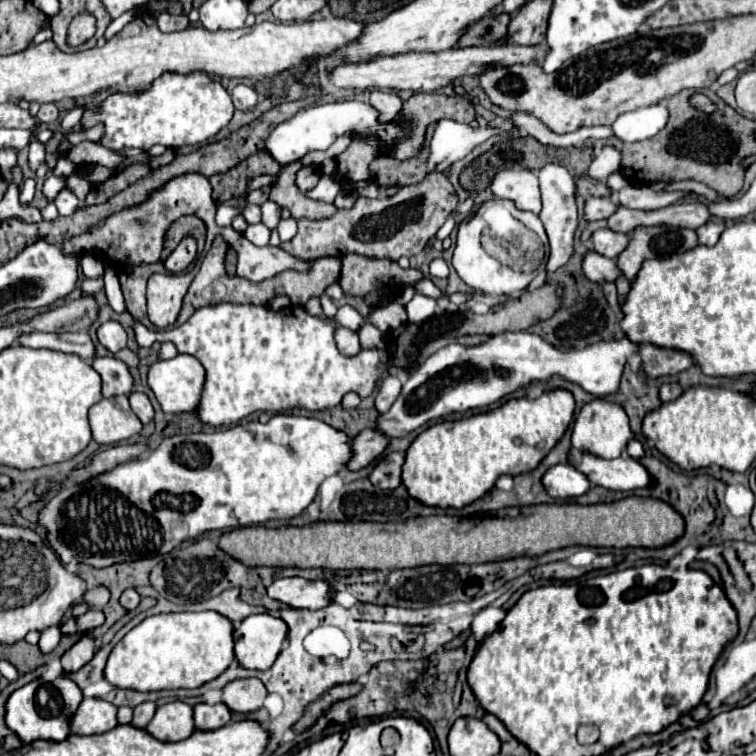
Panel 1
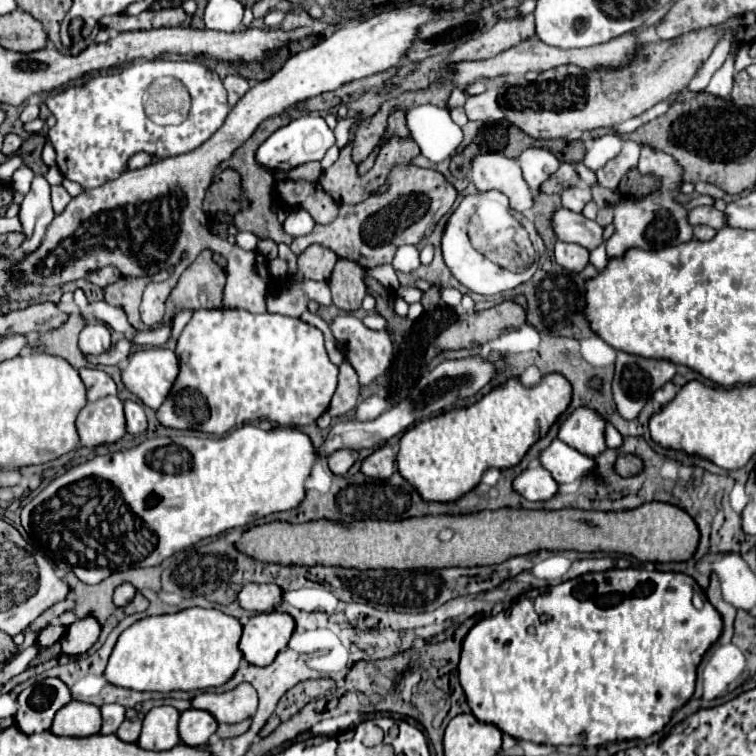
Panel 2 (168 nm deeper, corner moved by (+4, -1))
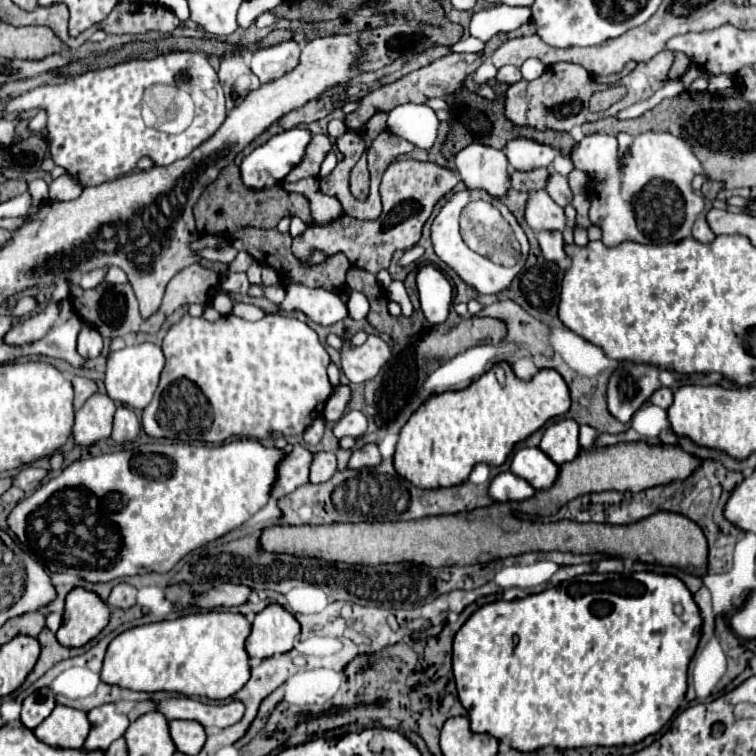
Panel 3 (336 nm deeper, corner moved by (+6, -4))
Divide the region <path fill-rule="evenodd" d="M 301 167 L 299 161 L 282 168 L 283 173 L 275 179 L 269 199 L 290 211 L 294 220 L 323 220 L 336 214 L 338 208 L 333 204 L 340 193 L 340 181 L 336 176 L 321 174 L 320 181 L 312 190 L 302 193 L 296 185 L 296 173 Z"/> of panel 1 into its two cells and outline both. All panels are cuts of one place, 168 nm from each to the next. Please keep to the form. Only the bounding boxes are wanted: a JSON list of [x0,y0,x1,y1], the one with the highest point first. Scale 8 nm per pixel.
[[269,161,338,220],[304,174,340,204]]

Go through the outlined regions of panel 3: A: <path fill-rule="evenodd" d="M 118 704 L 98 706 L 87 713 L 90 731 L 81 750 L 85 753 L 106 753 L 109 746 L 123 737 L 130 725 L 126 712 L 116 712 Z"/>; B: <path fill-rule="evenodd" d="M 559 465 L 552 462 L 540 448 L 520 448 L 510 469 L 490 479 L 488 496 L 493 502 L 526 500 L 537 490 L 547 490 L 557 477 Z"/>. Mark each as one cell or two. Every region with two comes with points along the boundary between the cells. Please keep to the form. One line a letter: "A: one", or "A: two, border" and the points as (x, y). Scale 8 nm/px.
A: one
B: two, border (509, 471), (521, 477), (535, 490)

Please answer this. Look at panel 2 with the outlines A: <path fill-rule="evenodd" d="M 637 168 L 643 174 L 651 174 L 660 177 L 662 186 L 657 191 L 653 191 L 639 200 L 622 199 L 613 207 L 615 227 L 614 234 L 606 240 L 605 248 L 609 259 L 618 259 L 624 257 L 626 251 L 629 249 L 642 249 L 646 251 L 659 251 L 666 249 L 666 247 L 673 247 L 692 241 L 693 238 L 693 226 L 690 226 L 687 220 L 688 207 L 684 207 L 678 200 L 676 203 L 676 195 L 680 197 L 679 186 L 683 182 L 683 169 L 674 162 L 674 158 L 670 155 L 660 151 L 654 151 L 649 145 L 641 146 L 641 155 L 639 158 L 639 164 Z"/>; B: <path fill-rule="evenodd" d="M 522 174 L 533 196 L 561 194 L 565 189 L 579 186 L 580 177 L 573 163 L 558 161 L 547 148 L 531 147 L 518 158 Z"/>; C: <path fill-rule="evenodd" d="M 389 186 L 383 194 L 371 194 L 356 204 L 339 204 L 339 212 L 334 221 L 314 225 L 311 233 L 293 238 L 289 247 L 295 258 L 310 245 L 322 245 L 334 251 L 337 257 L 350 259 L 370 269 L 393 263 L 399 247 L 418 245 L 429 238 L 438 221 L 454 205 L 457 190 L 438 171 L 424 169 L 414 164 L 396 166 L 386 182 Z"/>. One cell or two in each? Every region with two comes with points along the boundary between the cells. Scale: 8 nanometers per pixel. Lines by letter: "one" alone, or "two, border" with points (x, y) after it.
A: one
B: two, border (560, 165), (540, 186), (541, 193)
C: one

